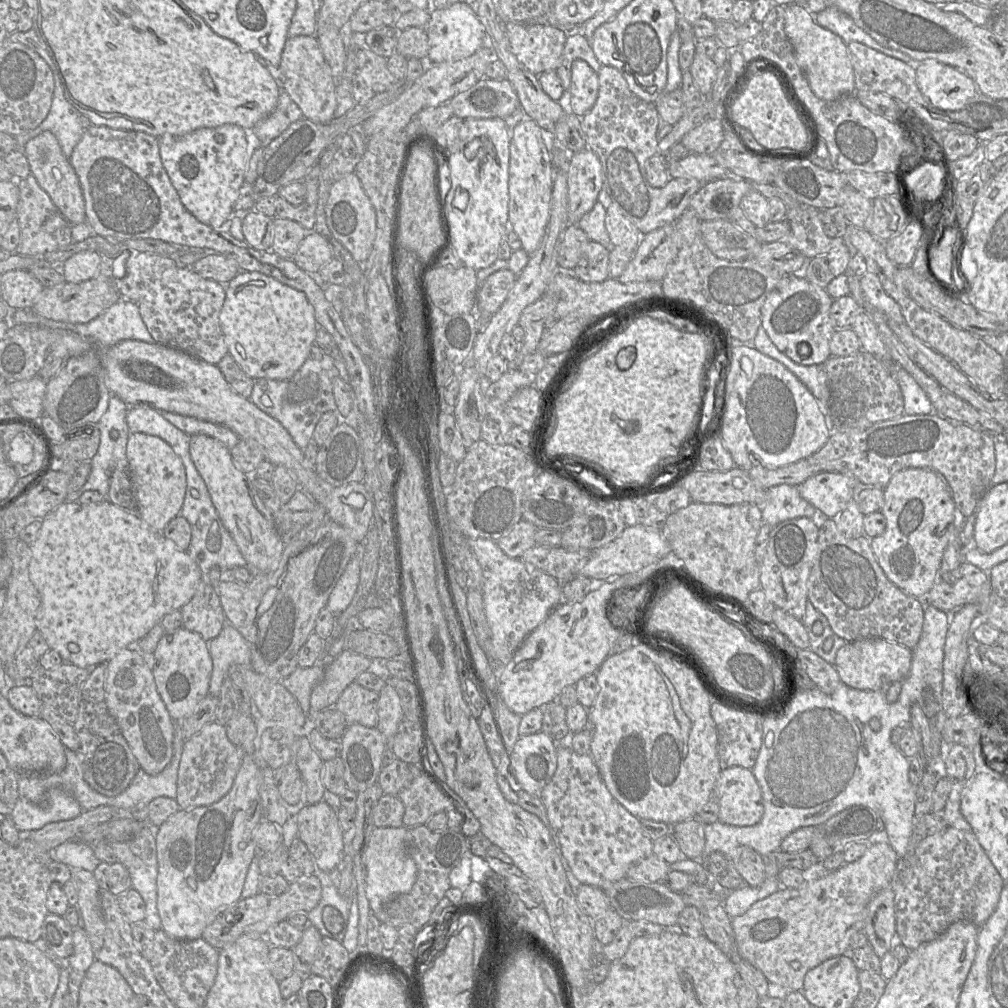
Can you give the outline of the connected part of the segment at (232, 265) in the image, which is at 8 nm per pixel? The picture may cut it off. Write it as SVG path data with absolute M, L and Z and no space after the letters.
M207 254L190 267L199 276L220 284L228 284L241 269L238 263L227 256Z

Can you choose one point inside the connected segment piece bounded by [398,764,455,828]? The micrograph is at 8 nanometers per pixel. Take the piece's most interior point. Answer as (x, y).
(422, 799)

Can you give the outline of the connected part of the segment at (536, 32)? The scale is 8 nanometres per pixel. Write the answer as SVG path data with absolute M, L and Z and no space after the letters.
M505 23L511 48L519 62L539 76L555 71L563 61L567 34L543 24Z

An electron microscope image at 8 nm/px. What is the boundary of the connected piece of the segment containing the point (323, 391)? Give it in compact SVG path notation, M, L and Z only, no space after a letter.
M307 359L296 374L287 380L258 379L254 381L250 401L278 420L302 450L313 440L315 427L324 413L333 412L339 424L345 421L335 402L332 378L320 363L313 359Z

